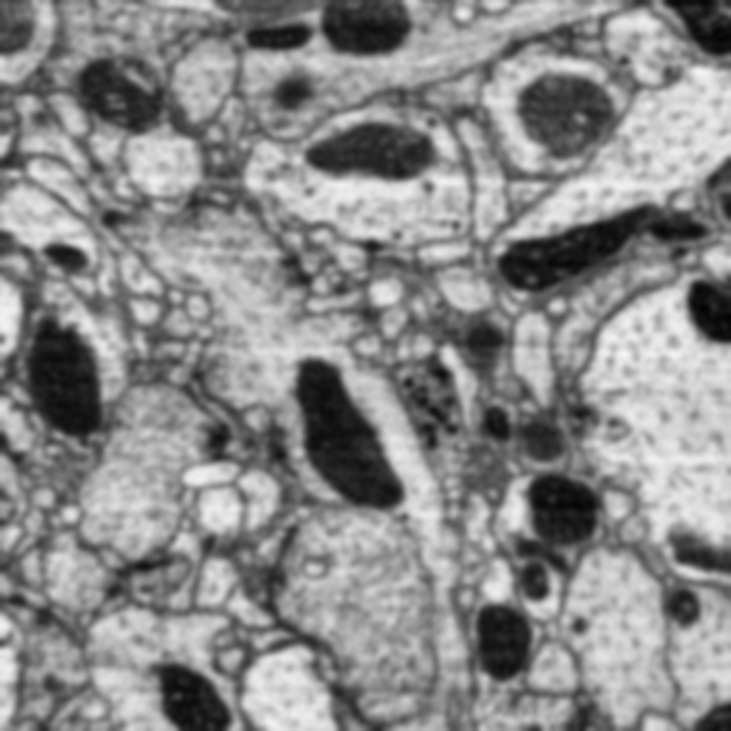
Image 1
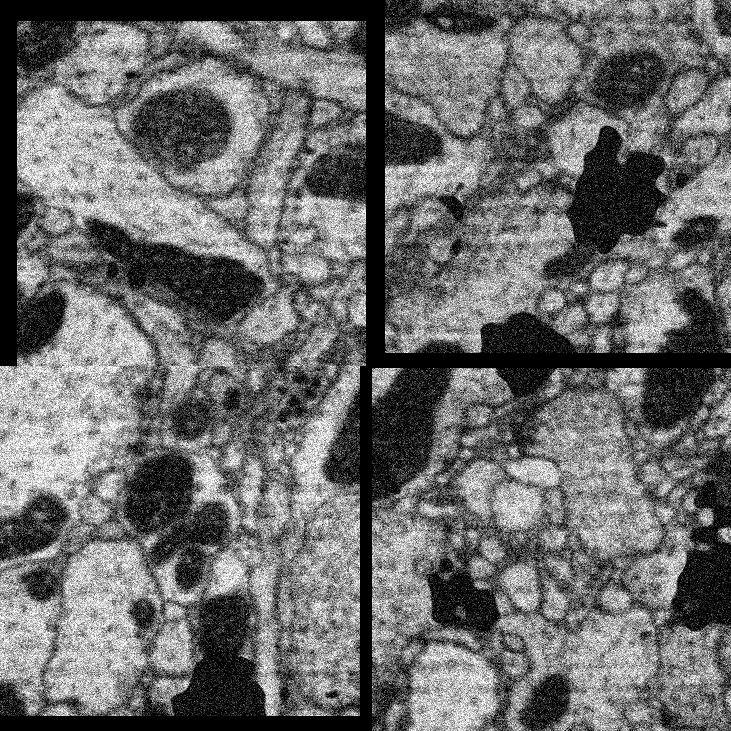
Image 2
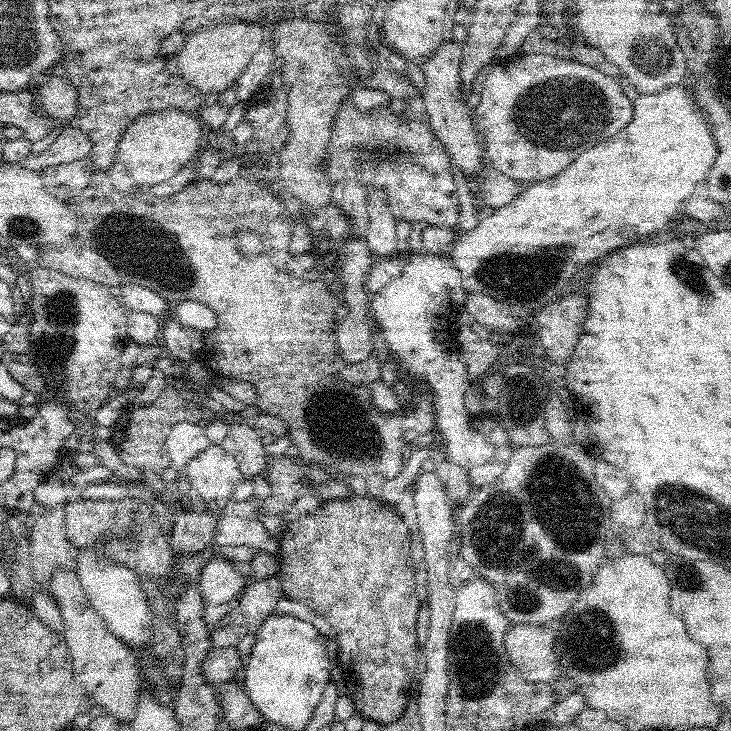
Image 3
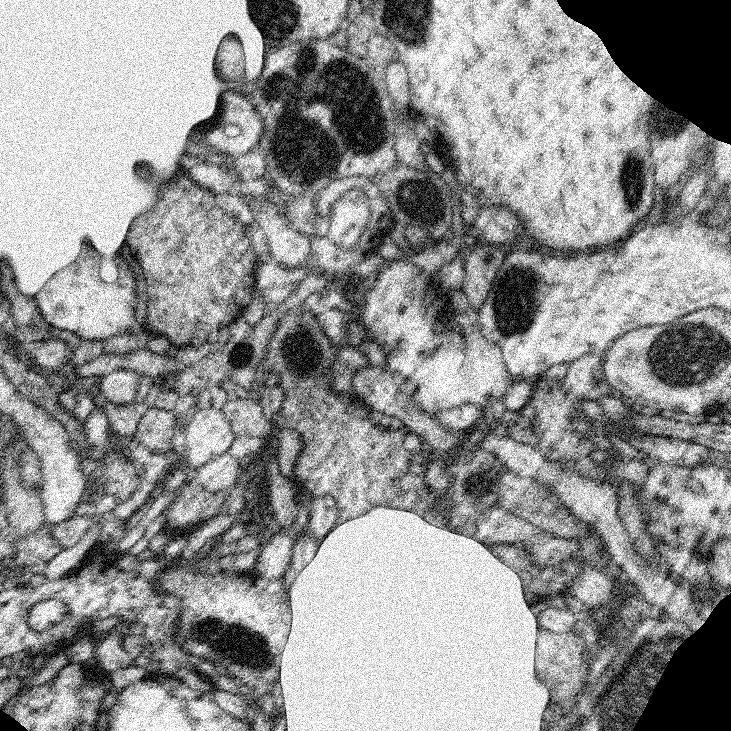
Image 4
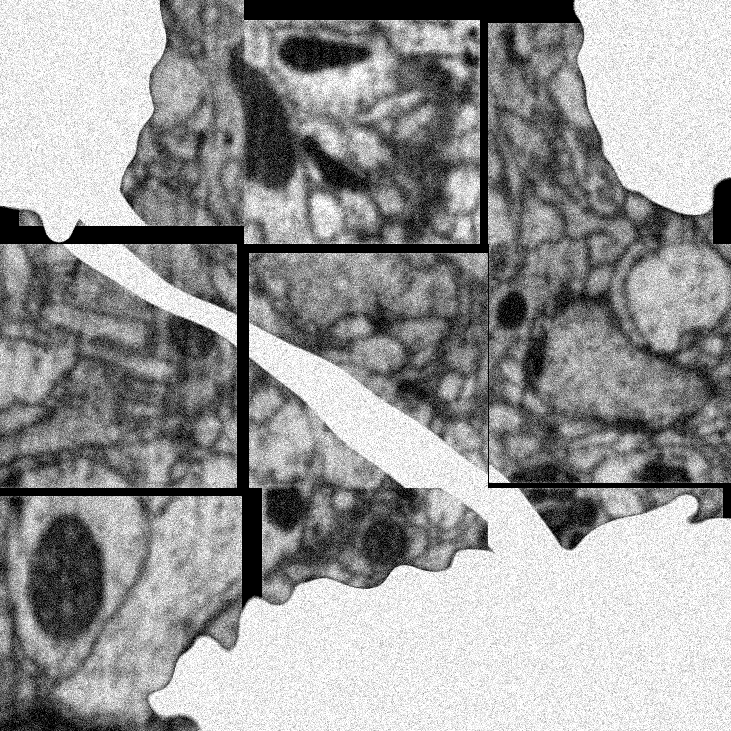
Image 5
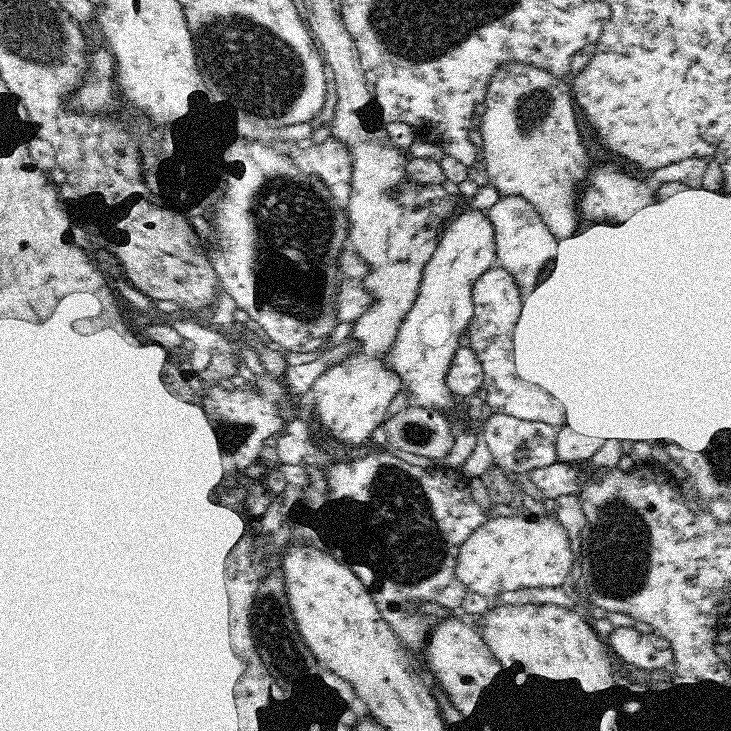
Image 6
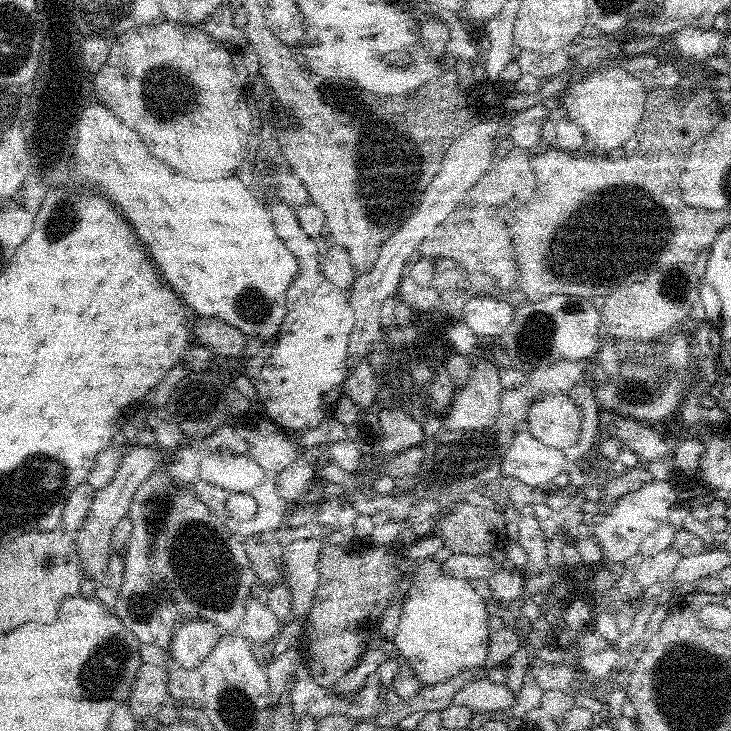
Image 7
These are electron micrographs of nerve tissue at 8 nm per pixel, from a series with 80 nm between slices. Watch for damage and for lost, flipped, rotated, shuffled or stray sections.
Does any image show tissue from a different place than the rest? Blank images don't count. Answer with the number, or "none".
6

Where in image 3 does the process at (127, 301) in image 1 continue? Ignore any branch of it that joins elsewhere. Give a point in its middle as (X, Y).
(143, 329)

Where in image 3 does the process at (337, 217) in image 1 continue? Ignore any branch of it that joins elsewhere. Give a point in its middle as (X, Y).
(406, 160)

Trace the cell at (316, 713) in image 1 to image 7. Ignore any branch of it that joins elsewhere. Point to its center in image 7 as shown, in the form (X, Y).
(443, 626)

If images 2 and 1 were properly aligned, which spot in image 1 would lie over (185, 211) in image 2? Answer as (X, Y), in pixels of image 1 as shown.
(562, 190)

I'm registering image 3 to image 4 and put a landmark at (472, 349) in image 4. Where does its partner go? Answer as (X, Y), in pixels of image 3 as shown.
(442, 291)

